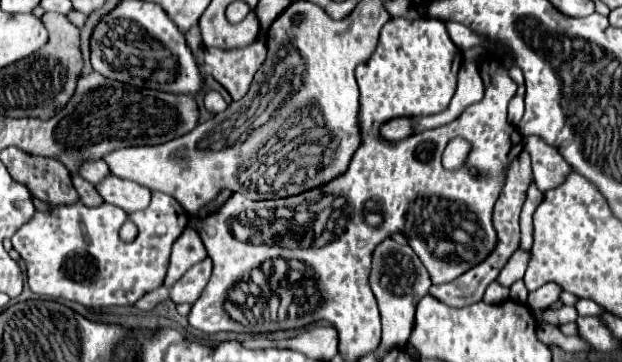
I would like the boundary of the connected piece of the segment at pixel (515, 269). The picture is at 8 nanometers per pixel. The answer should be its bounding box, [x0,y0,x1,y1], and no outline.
[498,249,530,285]

